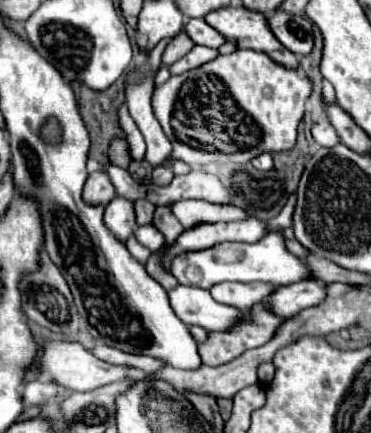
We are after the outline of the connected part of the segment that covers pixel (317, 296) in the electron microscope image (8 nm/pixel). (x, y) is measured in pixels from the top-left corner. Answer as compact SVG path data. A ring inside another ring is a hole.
M299 281L295 285L277 287L267 301L267 309L277 317L289 319L301 309L319 305L325 299L325 287L315 281Z

